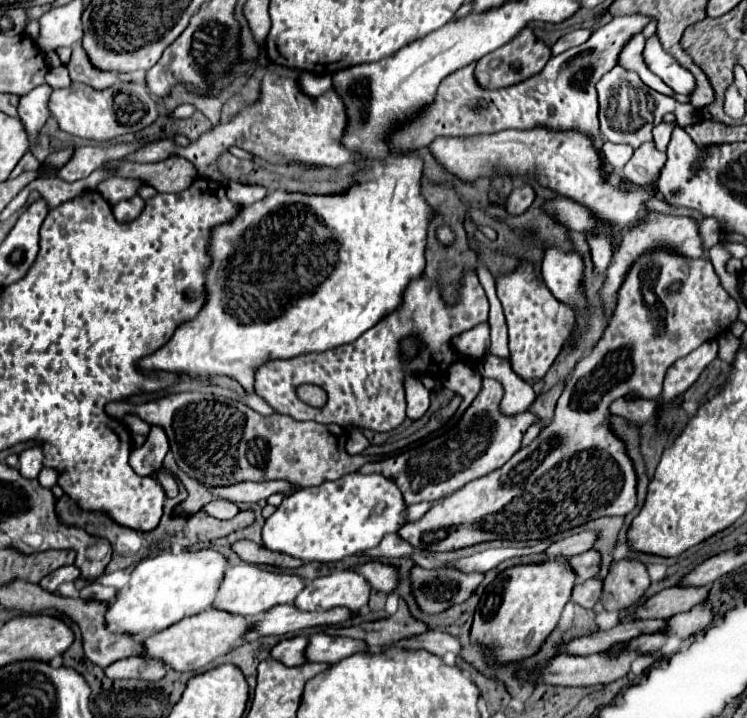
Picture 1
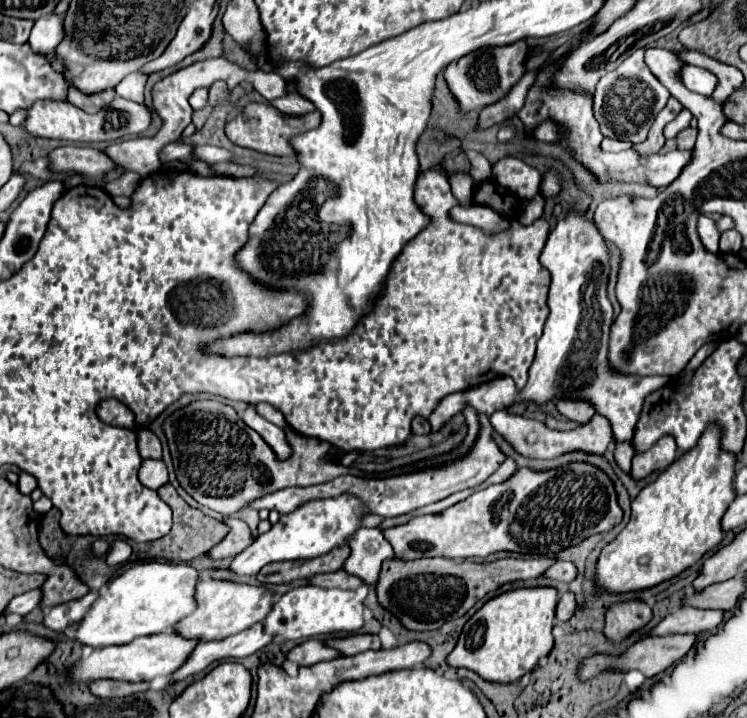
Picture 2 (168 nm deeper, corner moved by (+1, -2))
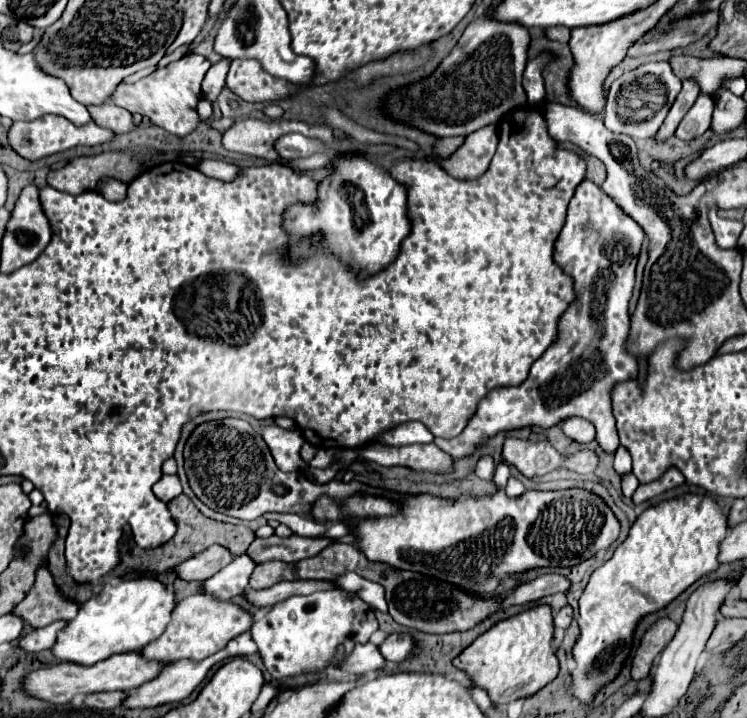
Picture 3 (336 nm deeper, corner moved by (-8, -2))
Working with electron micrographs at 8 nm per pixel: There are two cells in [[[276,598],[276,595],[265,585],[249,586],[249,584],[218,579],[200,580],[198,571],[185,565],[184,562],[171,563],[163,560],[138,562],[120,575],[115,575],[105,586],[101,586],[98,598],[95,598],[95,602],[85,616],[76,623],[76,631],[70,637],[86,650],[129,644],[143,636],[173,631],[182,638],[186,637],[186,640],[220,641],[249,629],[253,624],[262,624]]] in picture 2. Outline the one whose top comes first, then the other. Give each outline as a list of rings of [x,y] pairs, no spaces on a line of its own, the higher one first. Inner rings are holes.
[[[138,562],[101,586],[98,598],[76,623],[71,640],[89,650],[129,644],[151,634],[172,633],[174,625],[197,608],[194,591],[199,581],[198,571],[184,562]]]
[[[203,578],[194,591],[194,598],[197,601],[197,608],[189,616],[183,616],[174,625],[173,631],[182,638],[186,637],[186,640],[211,642],[225,640],[228,636],[249,629],[253,624],[262,624],[277,597],[265,585],[249,586],[233,581]]]

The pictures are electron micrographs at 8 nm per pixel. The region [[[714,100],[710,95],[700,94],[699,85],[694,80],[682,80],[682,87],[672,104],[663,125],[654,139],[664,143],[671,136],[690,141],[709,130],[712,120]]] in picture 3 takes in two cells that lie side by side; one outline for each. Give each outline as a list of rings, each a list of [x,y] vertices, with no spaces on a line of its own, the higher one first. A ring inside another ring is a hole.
[[[682,80],[682,87],[672,104],[663,125],[659,127],[654,139],[658,143],[664,143],[668,138],[675,135],[677,127],[683,120],[687,111],[695,104],[700,95],[699,85],[694,80]]]
[[[700,94],[681,120],[674,136],[679,140],[690,141],[704,134],[711,126],[713,107],[713,98]]]

